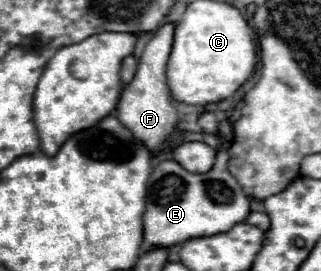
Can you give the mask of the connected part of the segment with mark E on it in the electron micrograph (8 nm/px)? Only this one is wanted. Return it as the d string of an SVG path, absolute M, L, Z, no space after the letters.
M222 144L218 148L216 164L206 174L192 174L174 160L164 160L152 170L148 180L146 212L142 218L144 222L142 252L148 252L148 248L170 248L190 238L226 232L248 216L250 202L226 168L228 166L226 150L228 144Z

